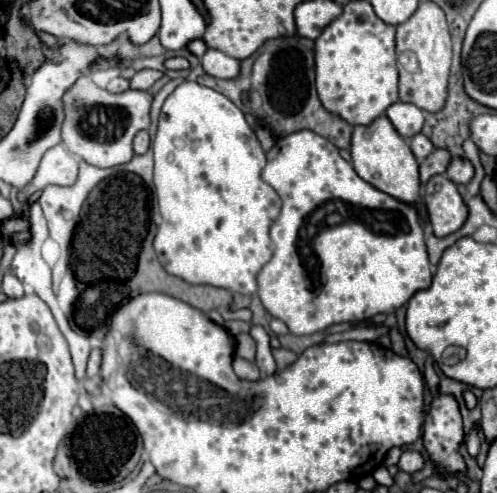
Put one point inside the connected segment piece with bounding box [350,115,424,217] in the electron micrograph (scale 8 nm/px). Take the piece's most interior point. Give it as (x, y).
(380, 156)

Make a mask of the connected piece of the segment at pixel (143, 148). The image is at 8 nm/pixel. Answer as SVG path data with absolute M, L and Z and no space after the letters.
M140 131L136 137L134 137L134 153L136 155L142 155L146 153L150 147L150 139L148 139L148 131Z

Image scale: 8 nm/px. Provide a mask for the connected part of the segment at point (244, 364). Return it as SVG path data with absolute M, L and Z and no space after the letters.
M234 357L234 371L236 371L236 375L240 377L240 379L246 379L246 381L258 381L260 377L262 377L262 373L260 373L260 369L256 369L256 365L254 363L250 363L250 361L244 361L242 357Z

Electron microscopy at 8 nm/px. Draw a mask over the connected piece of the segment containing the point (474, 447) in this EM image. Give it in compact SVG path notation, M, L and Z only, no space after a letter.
M472 427L472 431L470 431L470 435L466 439L466 447L468 447L468 453L472 457L478 455L478 451L480 451L480 437L478 437L478 429L476 427Z

